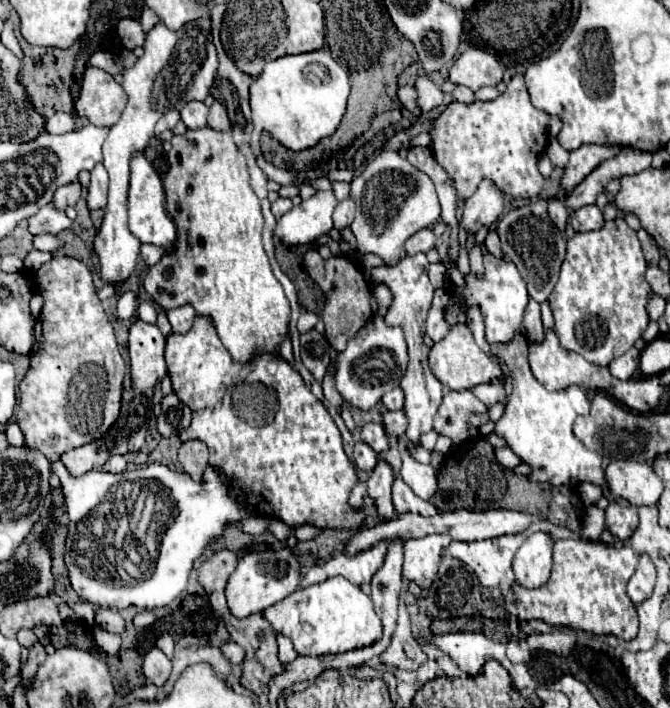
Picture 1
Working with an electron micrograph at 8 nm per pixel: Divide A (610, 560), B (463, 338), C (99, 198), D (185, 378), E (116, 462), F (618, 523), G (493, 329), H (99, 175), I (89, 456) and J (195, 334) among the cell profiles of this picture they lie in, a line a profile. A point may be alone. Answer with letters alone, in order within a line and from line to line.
A
B
C H
D J
E
F
G
I

